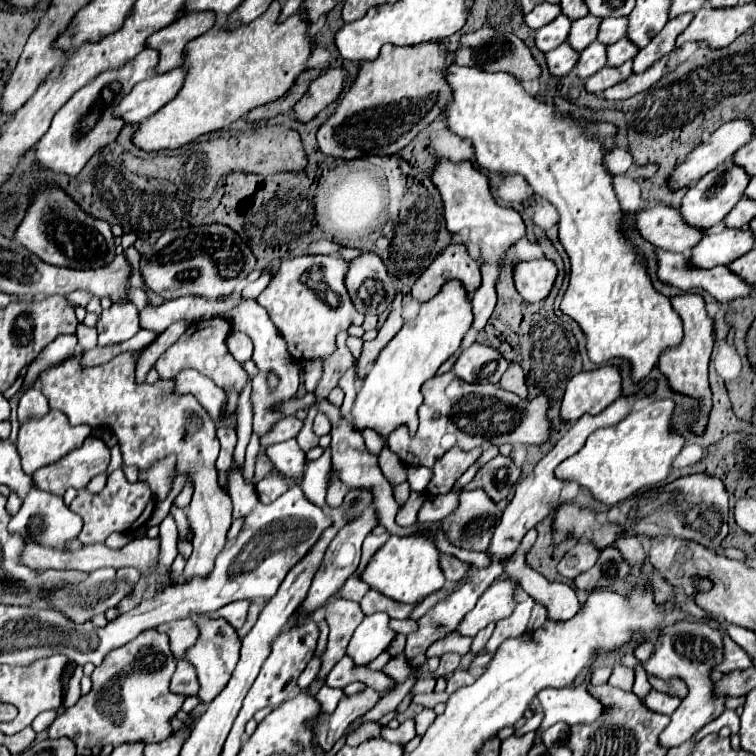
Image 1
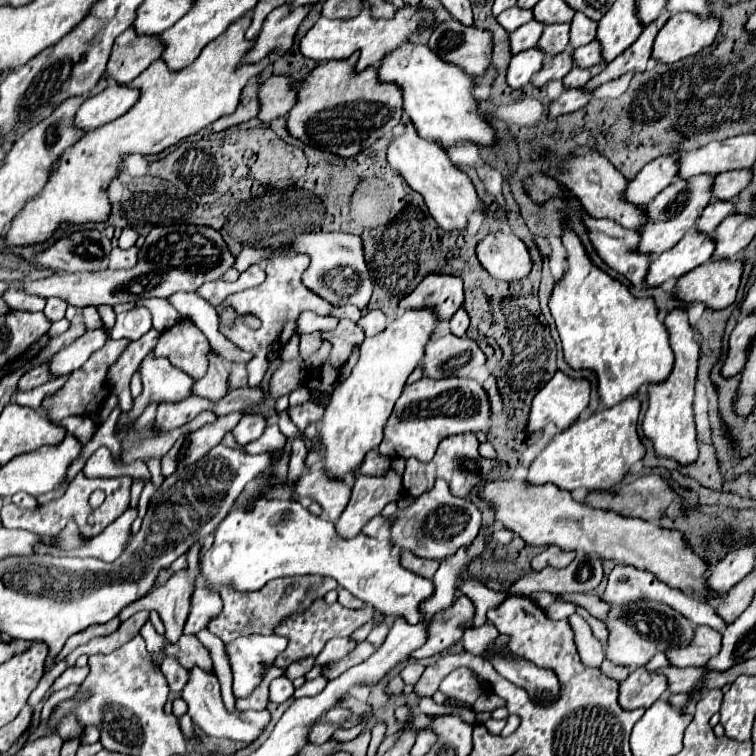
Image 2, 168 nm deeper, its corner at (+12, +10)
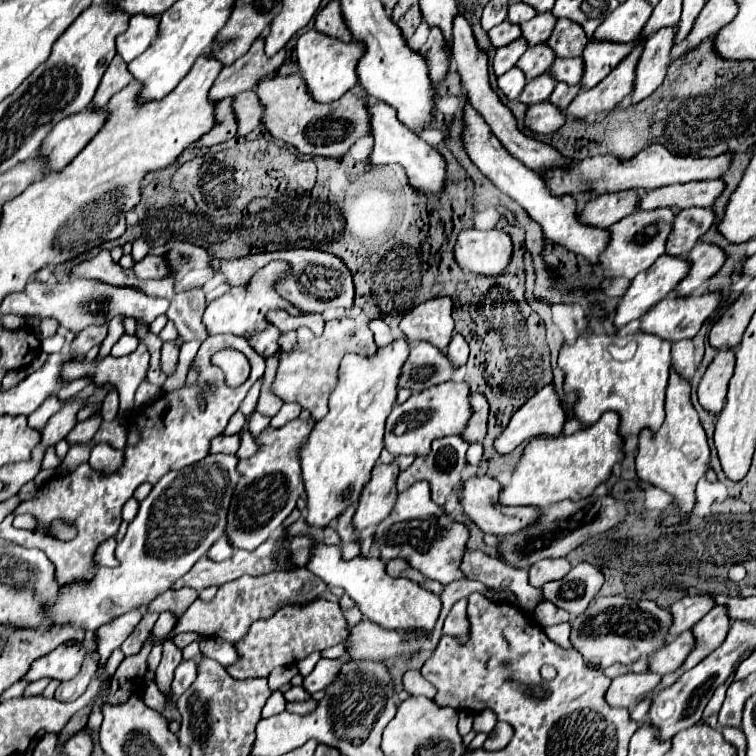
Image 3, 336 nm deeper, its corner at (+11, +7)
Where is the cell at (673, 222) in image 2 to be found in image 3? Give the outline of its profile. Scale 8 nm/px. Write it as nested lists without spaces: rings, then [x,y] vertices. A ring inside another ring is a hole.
[[[673,209],[665,211],[635,211],[623,217],[619,223],[611,225],[609,231],[609,245],[601,253],[597,265],[603,269],[603,277],[615,279],[625,277],[633,279],[637,273],[647,271],[659,255],[665,253],[665,235],[669,235],[669,219],[673,219]]]

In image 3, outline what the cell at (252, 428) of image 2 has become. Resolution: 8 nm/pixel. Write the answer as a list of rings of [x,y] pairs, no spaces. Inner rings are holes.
[[[217,435],[215,439],[211,439],[211,449],[209,453],[215,455],[215,453],[235,453],[239,447],[239,435]]]

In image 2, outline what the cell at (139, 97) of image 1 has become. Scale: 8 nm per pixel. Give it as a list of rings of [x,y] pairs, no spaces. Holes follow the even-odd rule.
[[[114,78],[108,80],[108,86],[98,96],[88,98],[76,112],[76,126],[92,130],[104,126],[120,116],[124,116],[132,104],[140,98],[140,90],[130,84],[118,84]]]

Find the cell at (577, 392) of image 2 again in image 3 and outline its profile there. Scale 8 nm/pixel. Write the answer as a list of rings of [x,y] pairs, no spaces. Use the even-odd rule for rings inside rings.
[[[547,385],[513,413],[503,433],[495,439],[493,447],[497,453],[507,455],[527,439],[557,437],[563,429],[565,419],[567,415],[557,399],[553,385]]]

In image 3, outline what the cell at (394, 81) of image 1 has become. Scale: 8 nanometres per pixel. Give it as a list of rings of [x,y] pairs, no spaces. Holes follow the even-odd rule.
[[[287,75],[287,77],[263,77],[257,81],[255,93],[259,97],[259,103],[263,105],[263,117],[261,123],[265,125],[265,129],[275,137],[281,139],[293,147],[297,147],[301,153],[307,155],[321,155],[321,157],[341,157],[343,153],[349,151],[349,147],[369,135],[369,111],[365,111],[365,99],[357,99],[355,91],[361,89],[361,85],[357,85],[355,89],[347,91],[337,103],[329,103],[329,105],[319,105],[313,103],[313,99],[309,99],[309,95],[305,95],[305,83],[301,83],[301,75]]]

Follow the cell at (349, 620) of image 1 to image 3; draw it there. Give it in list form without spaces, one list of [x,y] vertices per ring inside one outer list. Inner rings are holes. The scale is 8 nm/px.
[[[289,665],[289,667],[279,667],[279,669],[273,669],[271,675],[267,677],[269,681],[269,689],[271,691],[277,691],[281,685],[287,685],[291,681],[291,677],[297,675],[297,667],[295,665]]]

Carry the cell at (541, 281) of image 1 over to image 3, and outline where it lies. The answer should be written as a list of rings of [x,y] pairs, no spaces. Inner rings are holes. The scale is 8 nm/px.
[[[465,229],[457,235],[453,257],[455,263],[465,271],[497,275],[505,271],[505,267],[509,265],[511,251],[513,245],[509,235],[499,229]]]

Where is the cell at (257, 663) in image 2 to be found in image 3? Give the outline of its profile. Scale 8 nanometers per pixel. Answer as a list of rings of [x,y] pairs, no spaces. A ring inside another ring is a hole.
[[[199,639],[199,647],[205,657],[215,659],[221,665],[231,665],[239,659],[235,647],[231,643],[225,643],[223,639]]]

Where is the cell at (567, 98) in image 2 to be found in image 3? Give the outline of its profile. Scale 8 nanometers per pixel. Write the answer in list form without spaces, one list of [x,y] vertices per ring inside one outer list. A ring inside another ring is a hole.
[[[549,101],[531,105],[525,113],[525,119],[523,119],[523,125],[527,129],[531,129],[533,133],[541,133],[541,135],[555,133],[563,123],[565,123],[563,111],[553,107]]]

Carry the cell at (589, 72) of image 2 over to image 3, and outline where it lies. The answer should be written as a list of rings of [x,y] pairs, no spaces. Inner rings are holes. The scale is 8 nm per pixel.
[[[557,83],[555,89],[553,89],[553,95],[549,95],[549,103],[563,111],[573,101],[573,97],[579,93],[579,89],[581,89],[579,85],[569,87],[567,83]]]

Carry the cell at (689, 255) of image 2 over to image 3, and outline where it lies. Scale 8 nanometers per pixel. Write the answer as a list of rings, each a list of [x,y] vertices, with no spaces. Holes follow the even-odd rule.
[[[661,255],[649,271],[643,271],[633,279],[627,293],[619,299],[613,327],[619,329],[629,321],[643,317],[655,303],[673,291],[687,269],[689,263],[685,263],[685,259]]]

